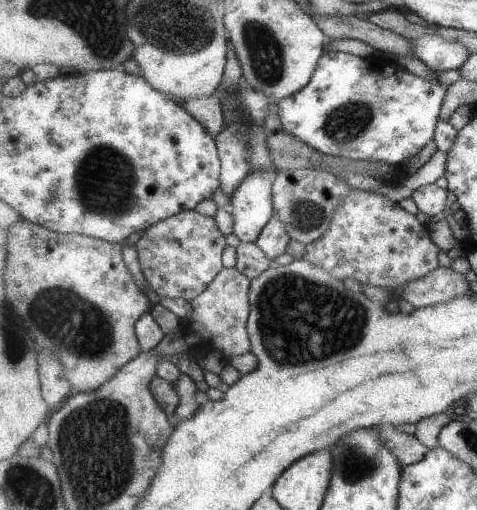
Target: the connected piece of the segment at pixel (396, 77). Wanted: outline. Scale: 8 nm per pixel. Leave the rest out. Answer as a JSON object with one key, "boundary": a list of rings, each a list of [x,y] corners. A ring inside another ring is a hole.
{"boundary":[[[326,51],[318,62],[312,81],[302,91],[282,99],[277,114],[284,131],[296,135],[324,154],[398,165],[404,159],[418,155],[435,138],[442,105],[450,86],[413,75],[396,61],[390,61],[379,53],[359,57]]]}

